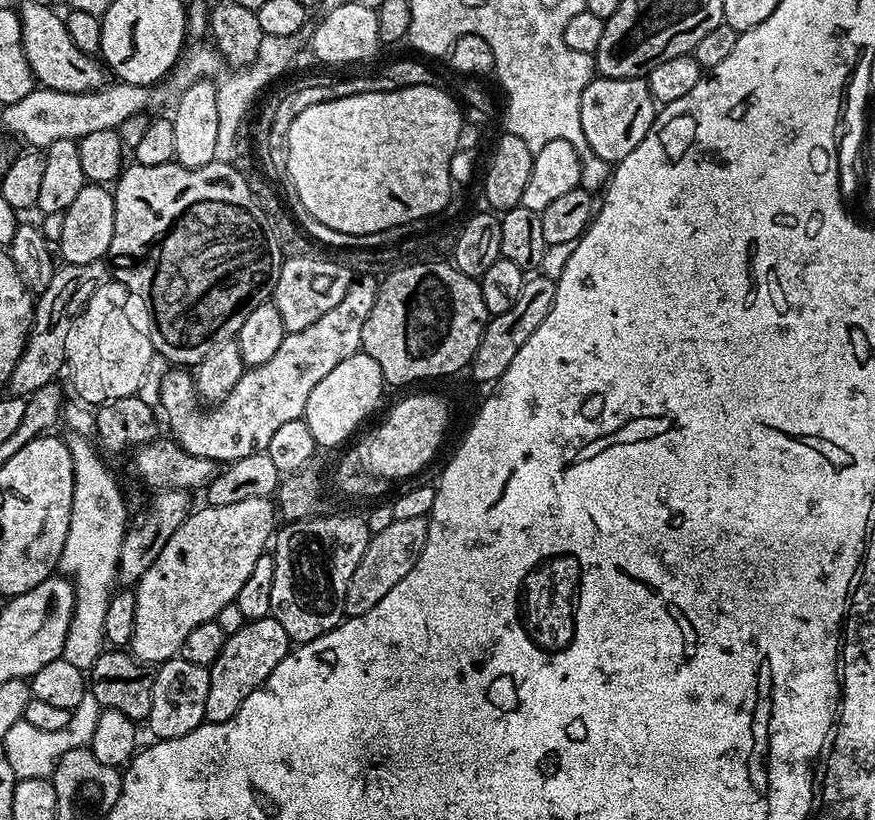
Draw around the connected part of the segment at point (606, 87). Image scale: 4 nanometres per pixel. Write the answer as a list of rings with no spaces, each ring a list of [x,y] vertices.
[[[597,75],[586,86],[586,90],[582,90],[582,134],[586,134],[586,142],[598,158],[619,162],[638,146],[638,142],[642,142],[642,138],[646,138],[650,126],[656,121],[657,111],[658,105],[650,94],[647,79]]]

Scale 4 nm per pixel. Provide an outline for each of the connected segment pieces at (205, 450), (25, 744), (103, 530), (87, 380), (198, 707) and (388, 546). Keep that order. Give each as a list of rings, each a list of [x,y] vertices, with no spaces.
[[[357,275],[353,279],[350,290],[346,290],[346,298],[334,306],[334,310],[322,314],[314,326],[306,326],[306,330],[289,332],[285,335],[282,346],[278,346],[274,358],[270,362],[262,362],[262,366],[248,368],[242,378],[238,378],[238,386],[230,390],[230,394],[219,404],[209,407],[208,412],[200,413],[201,401],[196,393],[194,376],[191,371],[176,366],[160,380],[160,404],[168,415],[168,428],[171,439],[181,444],[190,454],[205,456],[217,462],[231,462],[238,458],[246,458],[246,454],[254,454],[267,450],[270,446],[270,437],[285,424],[301,419],[306,410],[306,401],[310,399],[310,393],[314,386],[338,366],[338,362],[350,358],[355,352],[361,351],[362,326],[366,318],[370,318],[370,310],[374,310],[374,302],[378,298],[380,289],[377,277]]]
[[[89,694],[82,698],[82,702],[74,709],[67,728],[62,730],[53,732],[37,730],[34,726],[30,726],[30,722],[23,719],[16,721],[2,739],[2,746],[6,750],[6,762],[10,762],[10,770],[16,775],[16,779],[51,777],[60,756],[66,754],[66,750],[91,745],[94,738],[94,726],[98,726],[101,711],[99,702]]]
[[[75,434],[67,437],[70,458],[74,462],[74,502],[70,510],[70,530],[66,546],[60,555],[59,571],[71,580],[76,589],[76,605],[72,611],[70,630],[62,659],[90,670],[100,653],[105,651],[104,627],[106,606],[117,587],[116,571],[124,533],[129,527],[128,504],[116,476],[104,465],[104,460],[92,449],[93,441]]]
[[[114,278],[106,286],[94,290],[88,304],[80,311],[66,338],[66,376],[72,379],[72,388],[88,406],[108,404],[111,400],[137,395],[154,357],[152,347],[152,309],[147,300],[134,294],[125,284]]]
[[[182,658],[164,661],[155,669],[150,694],[150,714],[146,727],[153,732],[156,740],[182,738],[198,725],[205,723],[206,694],[210,694],[210,671],[194,662]]]
[[[402,518],[393,520],[382,533],[373,535],[366,546],[366,554],[362,554],[362,562],[358,562],[358,570],[354,570],[354,578],[350,578],[350,586],[346,590],[344,603],[345,617],[366,614],[373,606],[378,606],[410,570],[414,570],[414,562],[422,554],[426,546],[428,521],[425,518]]]

